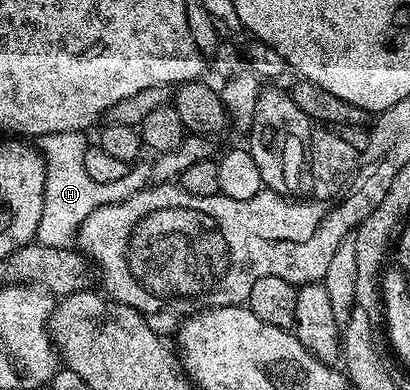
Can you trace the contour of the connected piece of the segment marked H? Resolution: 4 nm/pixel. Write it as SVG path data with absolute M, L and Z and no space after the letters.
M79 131L71 133L51 133L40 136L35 146L45 160L45 204L39 221L36 242L43 246L66 247L77 238L77 230L87 221L95 209L108 203L118 203L128 195L134 195L146 186L141 175L128 179L126 174L117 177L114 183L100 183L89 176L89 167L85 164L85 138Z

